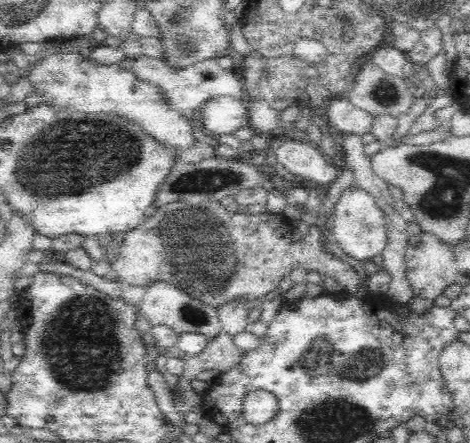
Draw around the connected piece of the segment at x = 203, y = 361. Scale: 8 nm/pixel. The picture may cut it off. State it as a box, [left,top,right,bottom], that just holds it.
[179,331,244,412]

